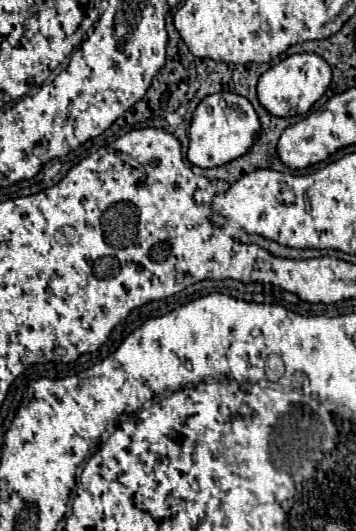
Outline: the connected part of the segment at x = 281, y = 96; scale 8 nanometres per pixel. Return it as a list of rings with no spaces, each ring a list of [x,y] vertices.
[[[295,53],[279,61],[259,77],[257,99],[275,117],[305,115],[313,107],[313,103],[327,91],[329,83],[331,83],[331,67],[321,55]]]

